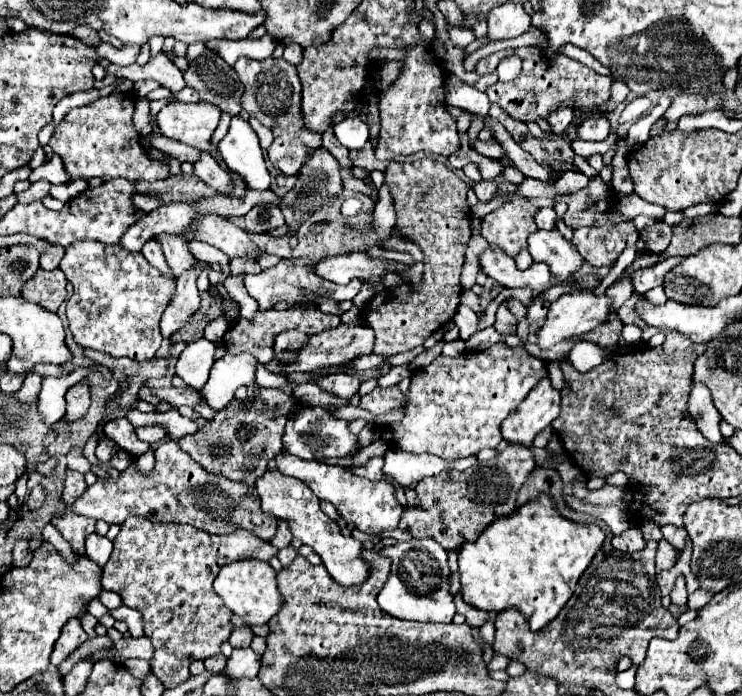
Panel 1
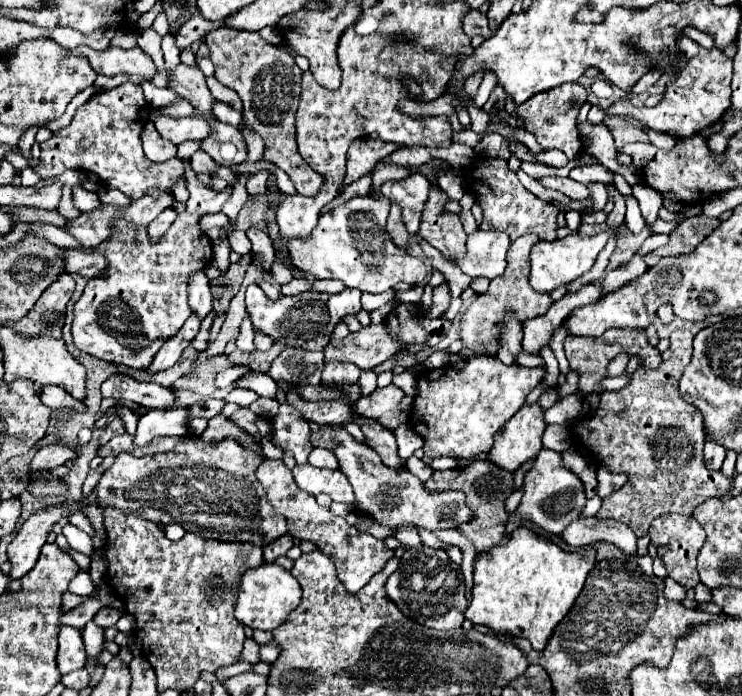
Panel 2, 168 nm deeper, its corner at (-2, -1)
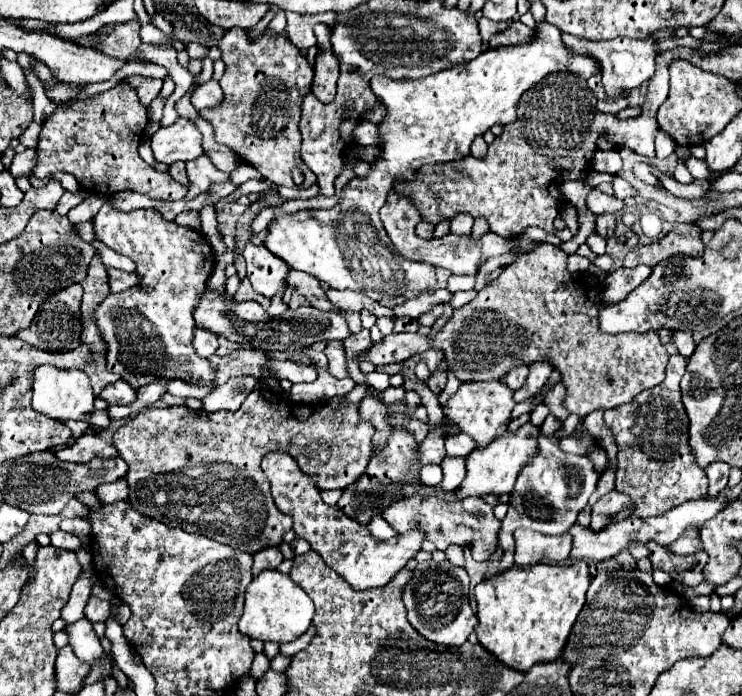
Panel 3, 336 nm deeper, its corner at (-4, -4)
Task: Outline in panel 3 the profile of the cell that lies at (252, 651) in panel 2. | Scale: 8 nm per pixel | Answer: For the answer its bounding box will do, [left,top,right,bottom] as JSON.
[250,654,270,680]

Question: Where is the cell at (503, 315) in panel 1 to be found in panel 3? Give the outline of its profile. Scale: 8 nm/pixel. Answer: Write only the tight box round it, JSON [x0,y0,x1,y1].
[502,368,528,390]

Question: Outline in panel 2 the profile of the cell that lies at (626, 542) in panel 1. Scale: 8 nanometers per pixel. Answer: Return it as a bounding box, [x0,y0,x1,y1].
[562,517,636,555]

